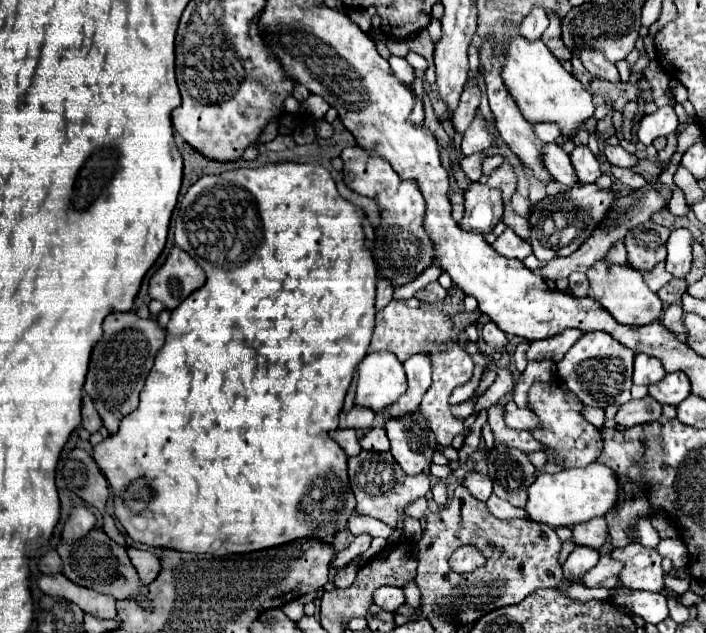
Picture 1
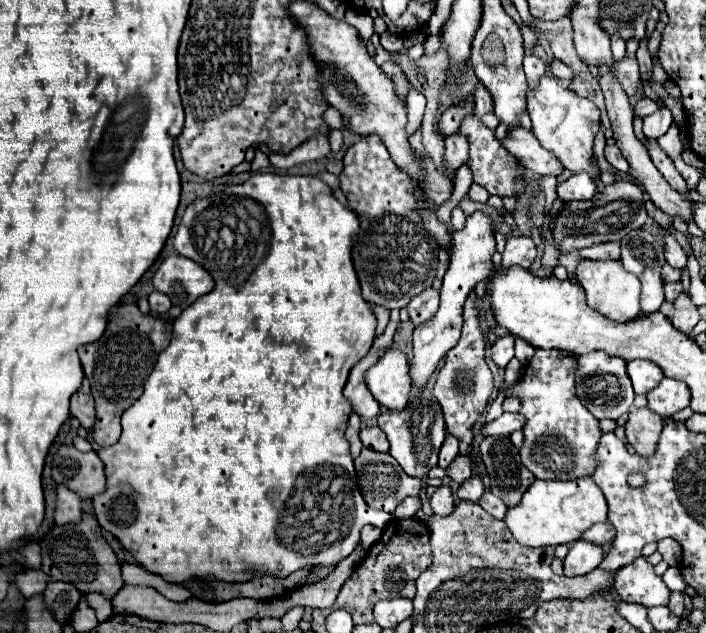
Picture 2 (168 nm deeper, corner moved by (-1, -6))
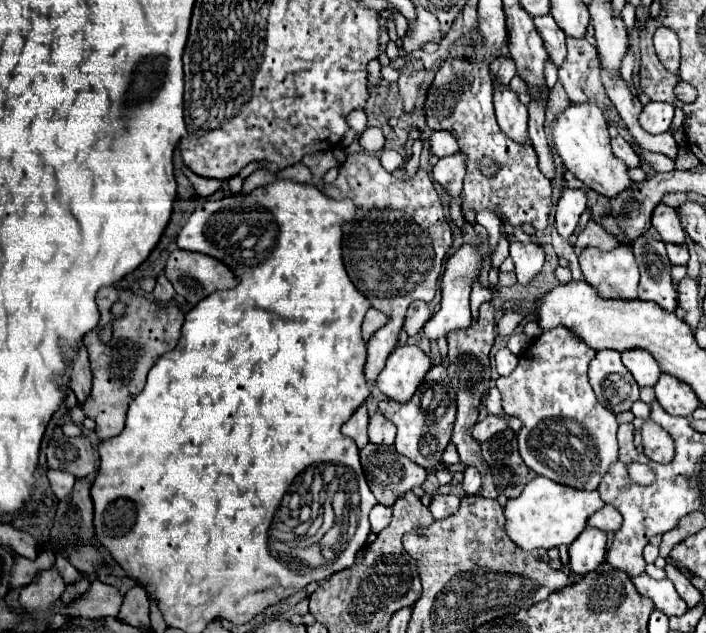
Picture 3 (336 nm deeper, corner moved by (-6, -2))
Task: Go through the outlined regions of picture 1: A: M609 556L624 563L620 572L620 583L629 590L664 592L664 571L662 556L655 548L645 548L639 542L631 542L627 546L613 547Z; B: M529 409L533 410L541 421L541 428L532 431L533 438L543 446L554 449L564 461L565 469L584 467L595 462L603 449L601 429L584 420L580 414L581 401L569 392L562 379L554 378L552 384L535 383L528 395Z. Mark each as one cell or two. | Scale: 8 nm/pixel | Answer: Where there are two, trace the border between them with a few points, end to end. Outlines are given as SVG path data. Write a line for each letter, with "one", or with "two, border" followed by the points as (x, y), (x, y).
A: one
B: one

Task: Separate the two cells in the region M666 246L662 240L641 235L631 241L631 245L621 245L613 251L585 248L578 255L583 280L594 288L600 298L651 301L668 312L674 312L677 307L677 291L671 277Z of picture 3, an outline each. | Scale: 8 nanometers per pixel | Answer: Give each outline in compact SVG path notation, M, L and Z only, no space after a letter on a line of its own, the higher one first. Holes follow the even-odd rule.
M641 235L631 241L630 248L640 274L638 299L651 301L668 312L674 312L677 307L677 291L671 277L666 246L662 240Z
M621 245L608 252L599 251L594 247L585 248L580 251L578 259L583 272L583 280L594 288L600 298L631 301L638 299L640 274L630 245Z

